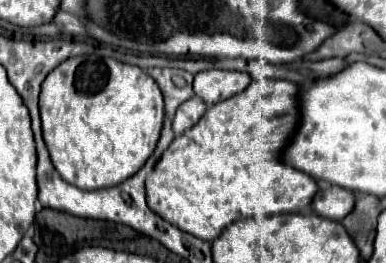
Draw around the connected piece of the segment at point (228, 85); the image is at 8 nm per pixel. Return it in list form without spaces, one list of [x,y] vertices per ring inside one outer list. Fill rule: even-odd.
[[[207,70],[195,76],[193,88],[195,94],[207,104],[219,104],[239,92],[243,92],[251,84],[251,76],[247,72],[229,72],[229,70]]]

